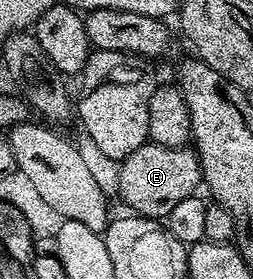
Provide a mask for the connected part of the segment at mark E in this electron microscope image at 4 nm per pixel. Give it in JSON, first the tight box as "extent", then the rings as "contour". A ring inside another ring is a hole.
{"extent":[118,141,201,220],"contour":[[[150,141],[143,143],[118,164],[119,195],[127,199],[132,212],[144,219],[166,220],[169,213],[185,197],[196,194],[201,187],[199,157],[190,146],[166,147]]]}

